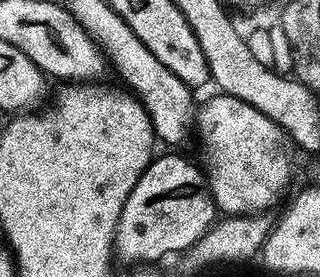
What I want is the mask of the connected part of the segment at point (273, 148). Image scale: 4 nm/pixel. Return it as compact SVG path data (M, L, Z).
M221 93L199 106L195 130L206 155L204 173L217 210L225 216L249 216L264 212L279 197L290 179L290 161L284 151L286 135L270 118L244 100Z

